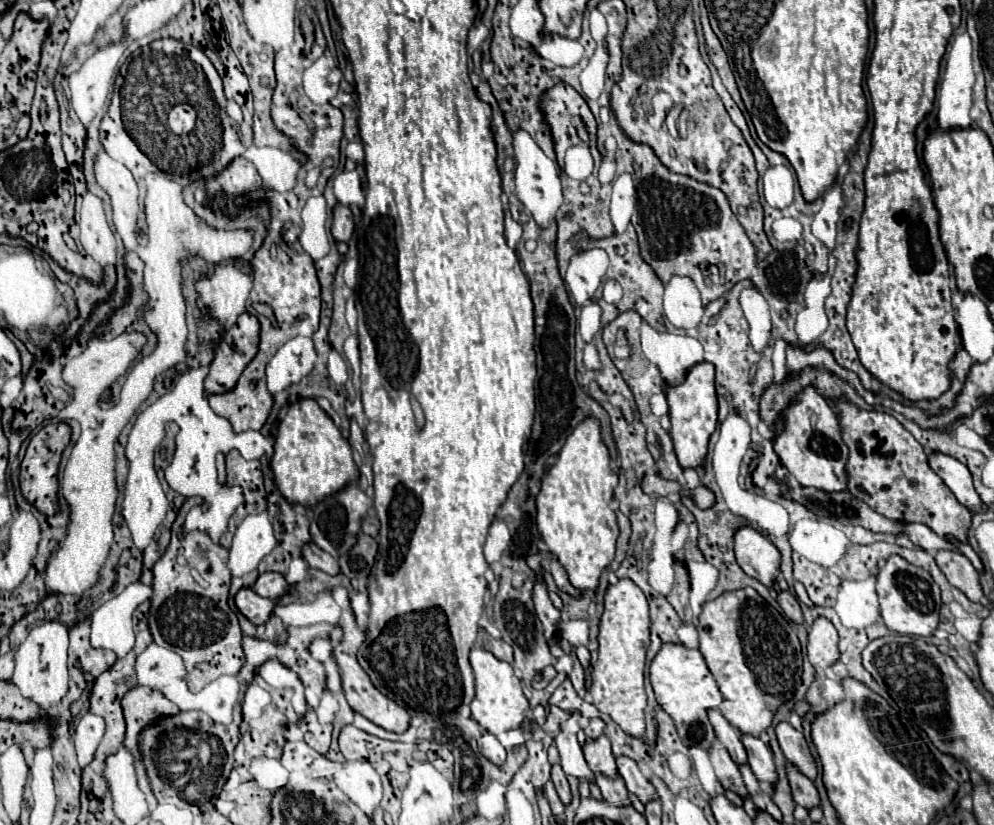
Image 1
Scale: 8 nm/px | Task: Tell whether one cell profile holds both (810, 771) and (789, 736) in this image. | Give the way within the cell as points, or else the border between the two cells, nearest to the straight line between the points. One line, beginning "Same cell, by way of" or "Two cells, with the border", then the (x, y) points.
Same cell, by way of (797, 754)

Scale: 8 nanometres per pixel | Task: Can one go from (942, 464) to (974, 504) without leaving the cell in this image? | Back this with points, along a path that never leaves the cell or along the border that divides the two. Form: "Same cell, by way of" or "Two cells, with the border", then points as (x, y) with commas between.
Same cell, by way of (956, 480)

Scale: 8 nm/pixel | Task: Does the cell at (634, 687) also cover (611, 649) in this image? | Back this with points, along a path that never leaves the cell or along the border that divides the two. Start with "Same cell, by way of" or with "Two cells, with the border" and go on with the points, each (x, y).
Same cell, by way of (622, 665)

